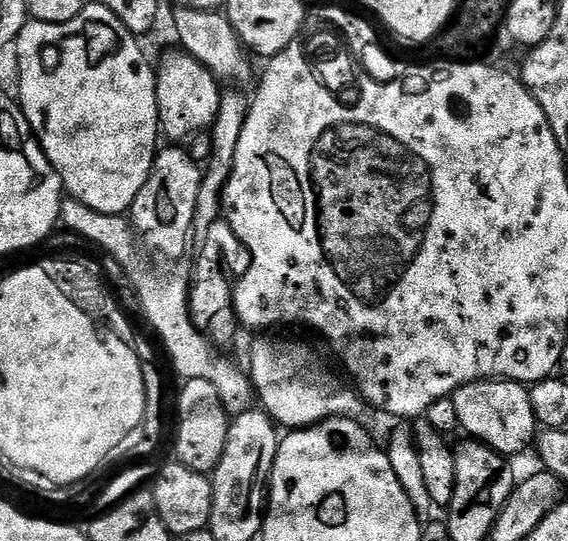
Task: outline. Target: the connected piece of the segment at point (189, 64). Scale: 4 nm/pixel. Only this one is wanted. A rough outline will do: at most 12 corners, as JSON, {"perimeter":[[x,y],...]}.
{"perimeter":[[175,48],[156,70],[163,137],[184,144],[216,119],[222,86]]}

